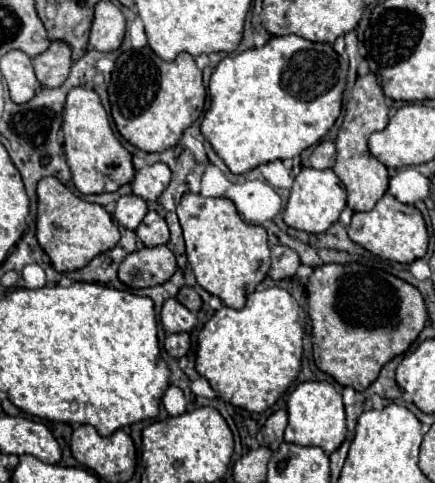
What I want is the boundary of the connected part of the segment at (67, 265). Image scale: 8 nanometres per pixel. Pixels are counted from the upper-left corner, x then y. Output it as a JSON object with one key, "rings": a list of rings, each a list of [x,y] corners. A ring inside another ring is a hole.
{"rings":[[[42,178],[36,188],[38,216],[36,238],[50,256],[56,272],[72,272],[84,268],[96,254],[112,250],[120,240],[120,230],[110,214],[100,206],[74,196],[58,178]]]}

